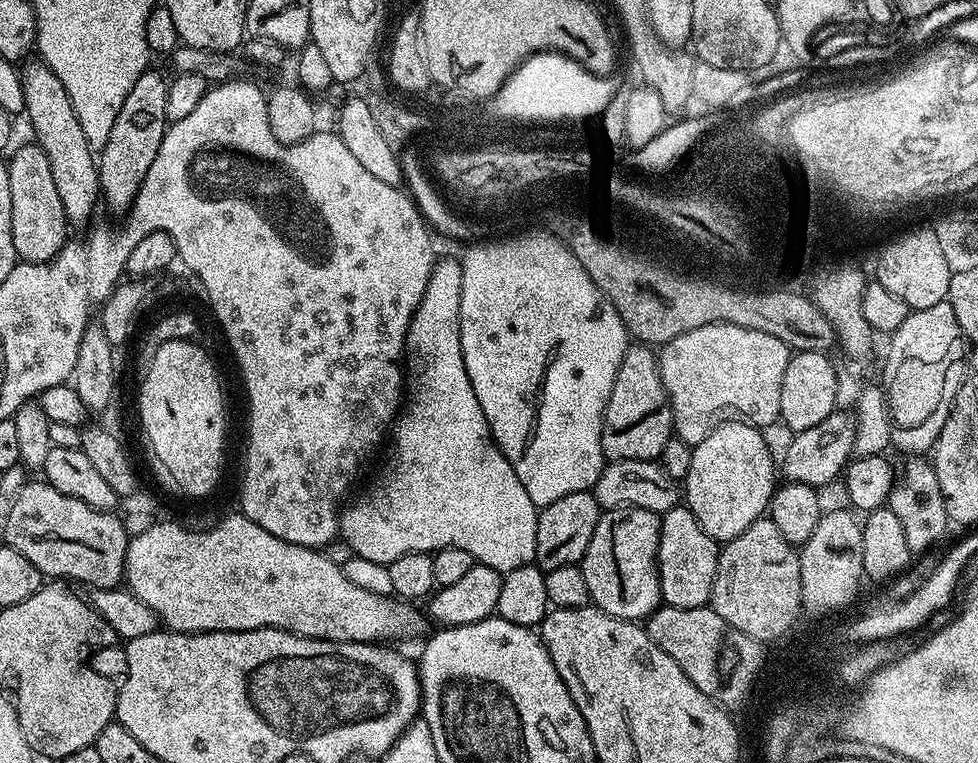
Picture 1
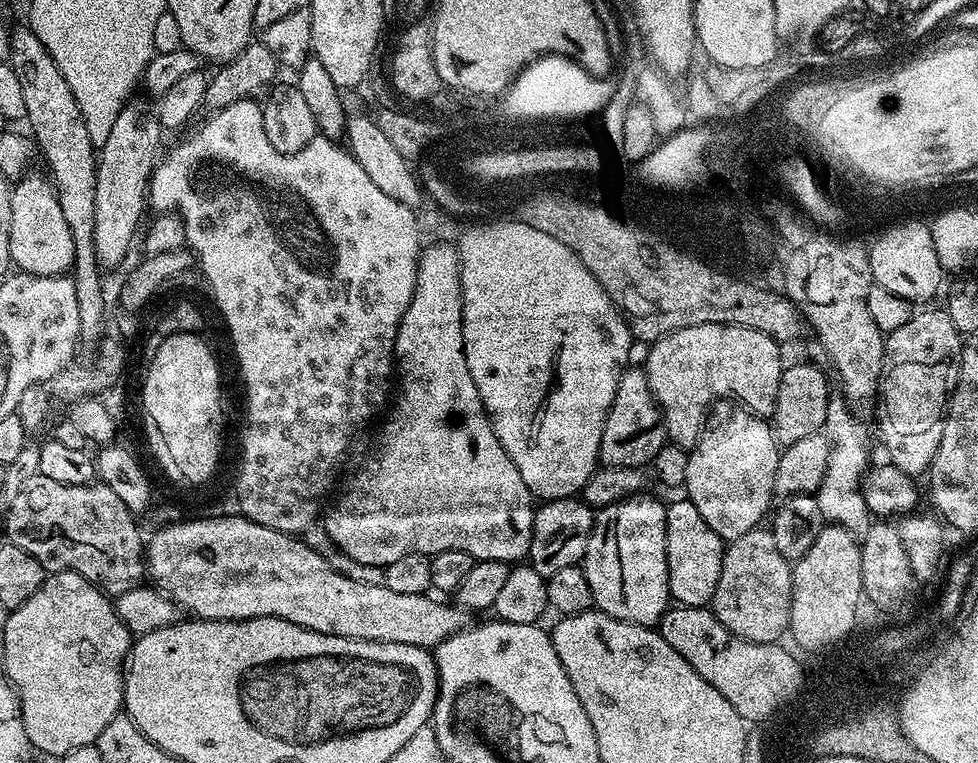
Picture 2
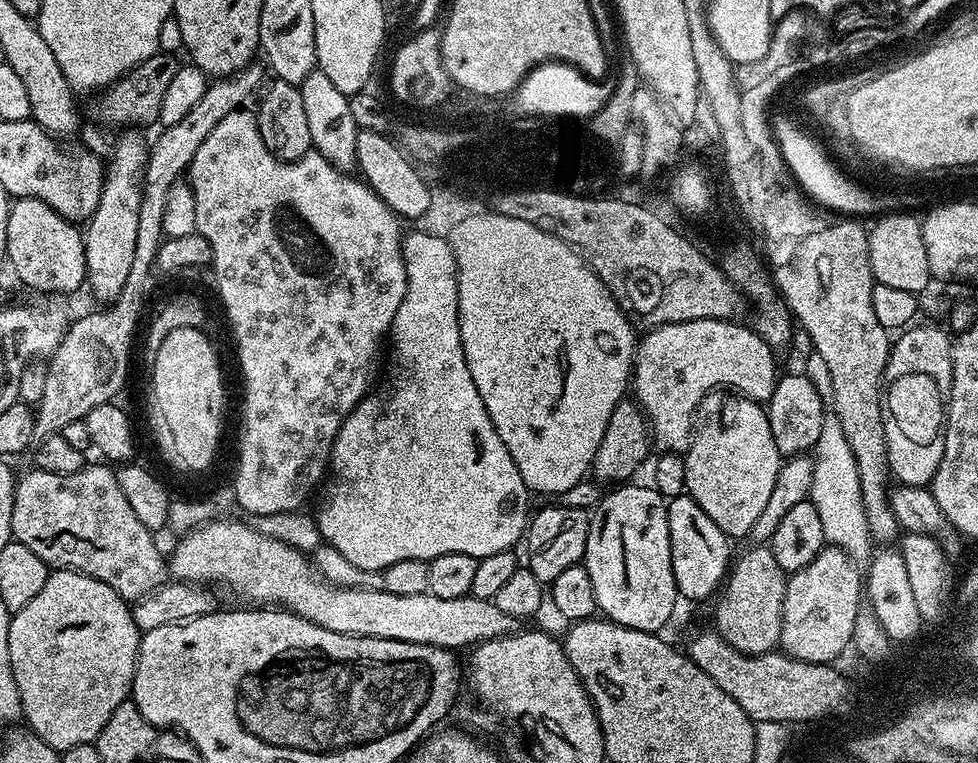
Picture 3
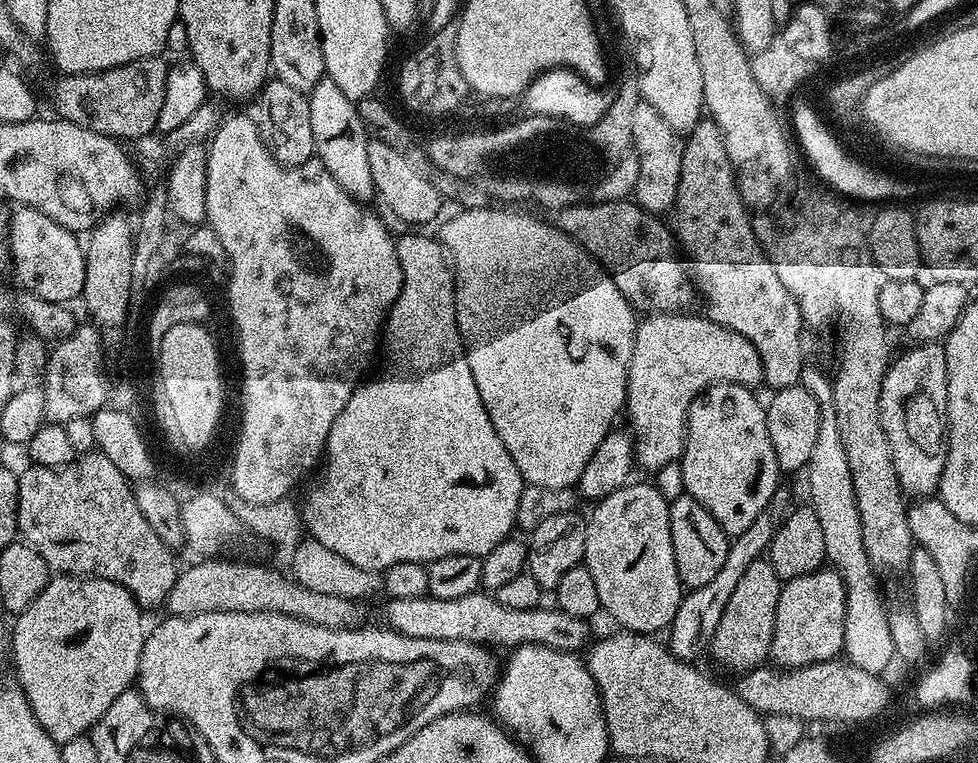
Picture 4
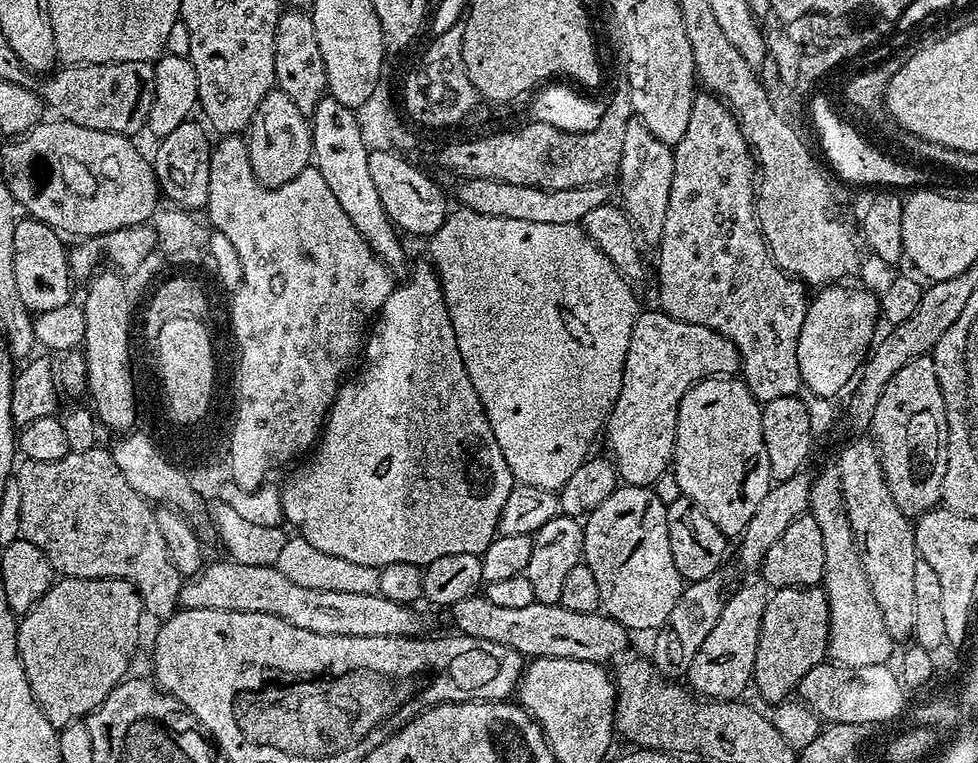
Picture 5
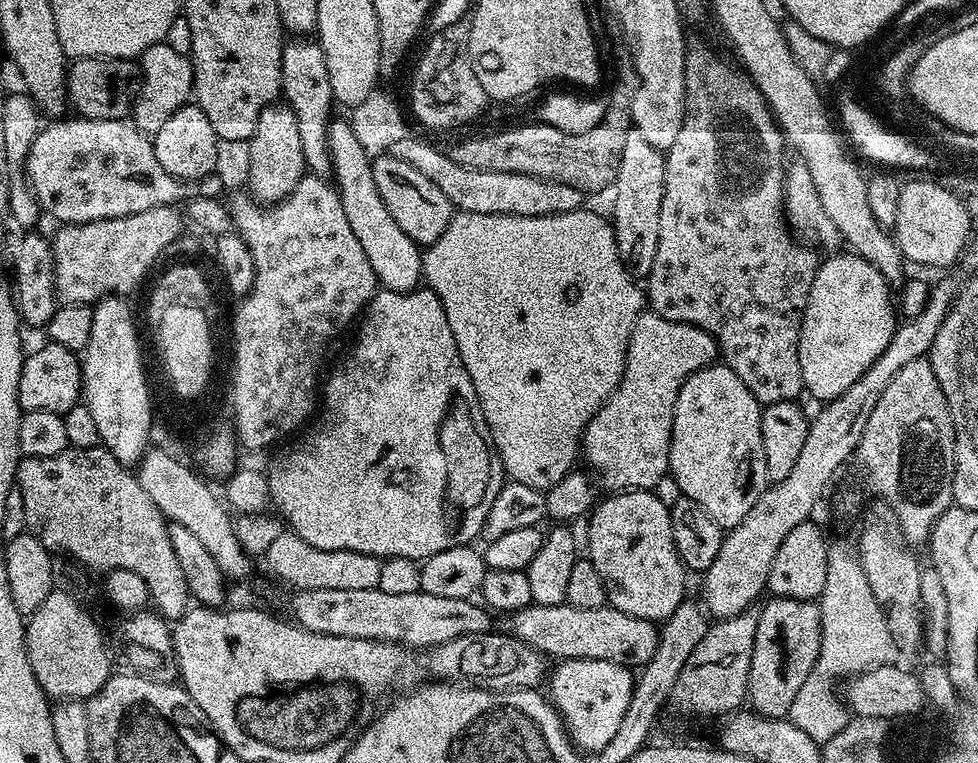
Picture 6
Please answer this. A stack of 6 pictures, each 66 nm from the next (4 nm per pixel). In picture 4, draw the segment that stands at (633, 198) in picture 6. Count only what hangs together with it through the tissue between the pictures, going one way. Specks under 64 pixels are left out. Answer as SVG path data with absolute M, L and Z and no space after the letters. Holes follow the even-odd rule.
M640 103L634 106L634 134L632 135L632 148L638 158L638 180L634 200L653 214L662 214L673 207L678 194L678 182L682 174L682 154L684 153L684 140L681 133L674 131L654 110L654 106Z

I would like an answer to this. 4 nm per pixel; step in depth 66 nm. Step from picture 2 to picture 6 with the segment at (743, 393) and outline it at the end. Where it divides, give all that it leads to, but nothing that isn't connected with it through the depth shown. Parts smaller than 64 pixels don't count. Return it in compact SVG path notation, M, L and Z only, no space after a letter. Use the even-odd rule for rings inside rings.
M651 310L641 312L630 334L622 378L608 401L590 418L582 437L582 460L589 464L587 467L597 477L600 475L604 479L606 487L612 488L608 490L616 494L625 490L652 490L663 476L669 475L668 455L678 394L686 378L700 368L707 368L717 356L716 340L706 330L682 322L670 322Z

